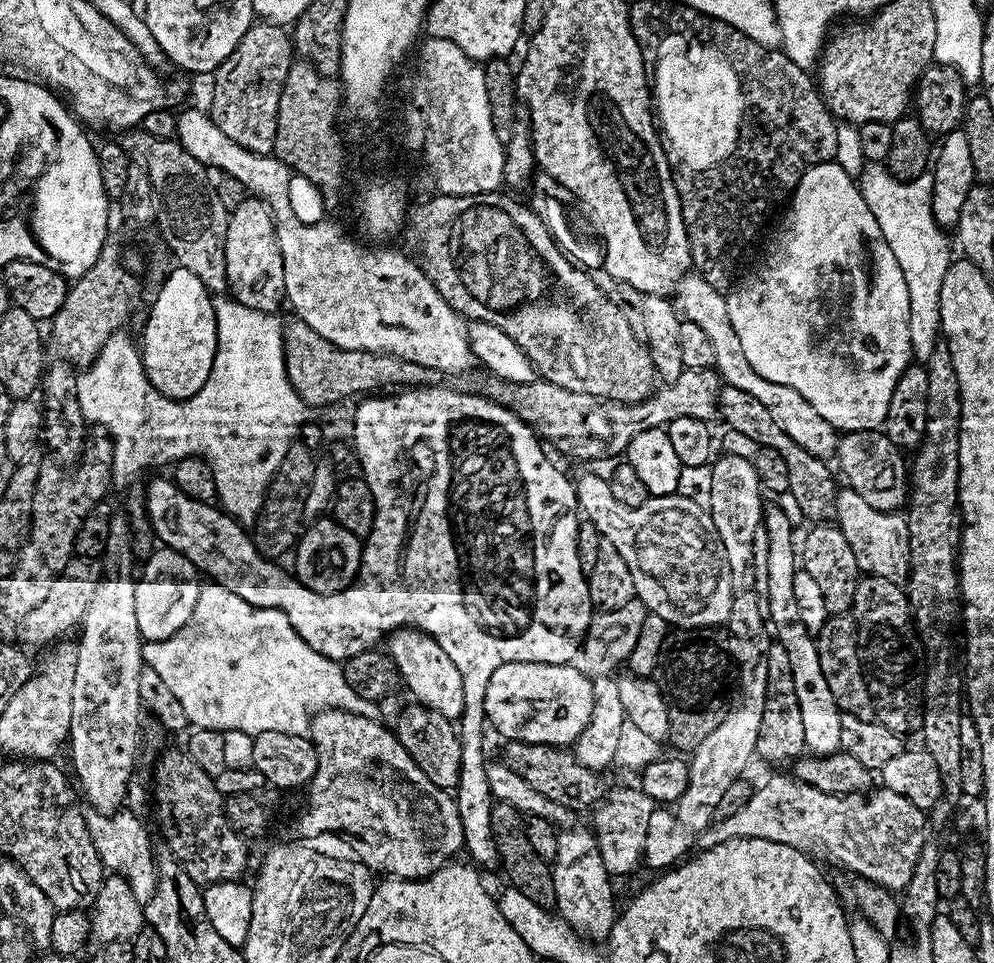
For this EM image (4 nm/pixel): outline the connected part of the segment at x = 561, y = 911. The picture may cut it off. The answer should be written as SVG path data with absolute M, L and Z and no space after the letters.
M565 827L559 833L558 854L550 862L554 874L555 911L581 938L587 938L592 942L604 942L612 933L618 915L616 896L612 893L614 880L602 862L595 835L591 831L583 832L576 827Z

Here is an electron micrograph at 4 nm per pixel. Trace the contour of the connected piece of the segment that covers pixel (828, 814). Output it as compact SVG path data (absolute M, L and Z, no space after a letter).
M785 774L770 777L761 788L759 785L753 791L750 802L746 802L746 807L738 810L733 817L709 824L698 844L701 849L707 850L727 840L766 838L770 842L782 842L786 846L797 848L805 854L816 854L821 848L834 863L842 864L850 871L857 872L865 881L878 884L896 894L908 885L918 866L918 858L930 840L928 828L930 829L930 820L925 809L914 806L910 798L902 798L902 794L894 794L894 790L889 788L880 786L867 794L835 796L818 790L791 774Z

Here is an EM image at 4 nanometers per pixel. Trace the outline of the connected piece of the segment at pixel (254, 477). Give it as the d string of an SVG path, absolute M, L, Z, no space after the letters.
M228 294L213 295L212 305L214 306L214 318L216 319L216 353L214 354L214 366L210 370L210 378L206 378L206 386L198 390L189 400L172 400L169 396L164 396L160 391L148 381L148 375L144 369L144 358L141 349L127 336L127 331L121 330L113 334L102 346L102 350L91 364L87 365L77 375L76 385L78 386L78 402L82 406L82 414L89 425L101 424L105 428L107 435L112 442L112 482L113 485L121 490L127 489L129 485L137 479L136 472L140 472L151 460L173 459L172 448L184 448L184 456L199 456L207 460L214 474L216 483L216 500L219 507L223 508L228 515L232 516L239 524L245 526L255 525L257 516L260 515L260 507L264 504L264 496L268 493L268 484L274 478L278 470L278 462L286 455L286 450L297 439L301 426L309 419L309 405L296 393L294 386L288 380L288 371L284 361L284 330L285 325L280 324L280 316L271 312L259 312L253 308L248 308L245 304L240 304L232 299Z

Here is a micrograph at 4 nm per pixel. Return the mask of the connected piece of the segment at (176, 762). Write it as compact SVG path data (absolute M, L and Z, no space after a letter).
M165 747L160 761L156 764L156 773L152 776L152 800L156 803L156 824L164 835L167 851L175 855L176 860L190 874L195 884L225 884L231 880L240 880L248 868L248 848L245 837L239 836L230 826L224 813L225 796L218 790L213 776L206 774L194 758L190 758L183 747Z

